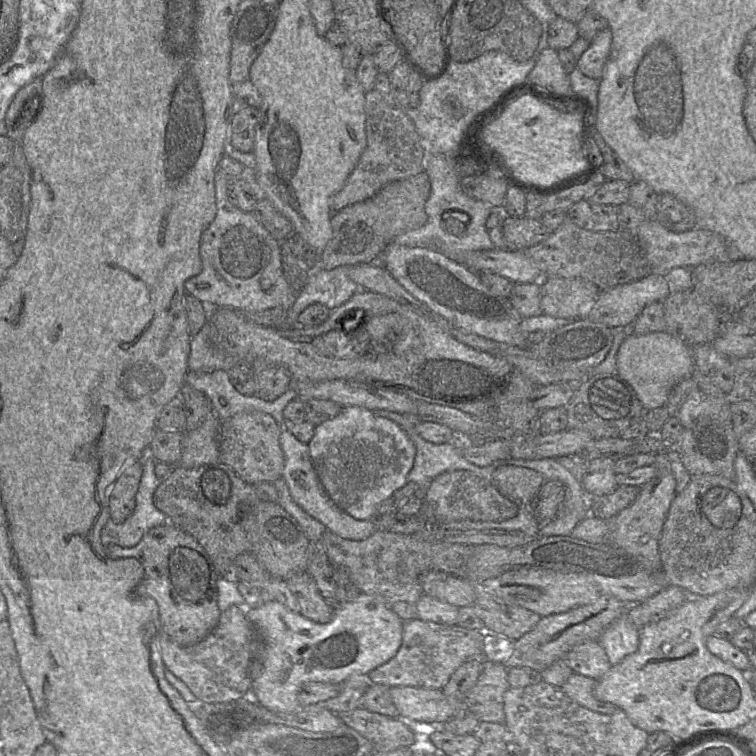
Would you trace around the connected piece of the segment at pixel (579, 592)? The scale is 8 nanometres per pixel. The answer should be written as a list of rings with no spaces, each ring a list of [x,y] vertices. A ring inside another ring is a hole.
[[[532,567],[508,570],[481,582],[481,585],[498,599],[526,608],[541,617],[591,604],[603,595],[600,588],[584,575]]]

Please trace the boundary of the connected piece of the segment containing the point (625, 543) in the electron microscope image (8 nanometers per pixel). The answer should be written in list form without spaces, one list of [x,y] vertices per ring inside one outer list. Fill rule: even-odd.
[[[668,452],[656,456],[655,476],[640,488],[636,500],[609,520],[611,532],[609,543],[626,551],[650,571],[662,570],[659,553],[659,538],[667,518],[670,505],[677,495],[676,480],[668,460]]]

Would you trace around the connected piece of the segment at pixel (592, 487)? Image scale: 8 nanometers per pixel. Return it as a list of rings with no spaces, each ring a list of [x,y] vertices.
[[[597,458],[589,462],[582,478],[583,488],[593,497],[612,493],[619,486],[616,482],[615,460]]]

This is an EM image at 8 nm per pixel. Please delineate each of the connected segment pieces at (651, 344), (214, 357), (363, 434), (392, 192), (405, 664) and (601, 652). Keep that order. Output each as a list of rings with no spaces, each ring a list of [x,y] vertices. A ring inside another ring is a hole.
[[[629,332],[617,354],[617,373],[635,391],[646,409],[664,406],[670,391],[696,370],[691,347],[668,332],[636,335]]]
[[[208,321],[195,336],[191,337],[188,366],[189,370],[201,373],[228,371],[235,366],[233,360],[227,360],[212,344]]]
[[[342,406],[337,416],[317,425],[308,447],[329,497],[357,520],[374,519],[378,505],[408,482],[416,454],[414,443],[397,423],[358,406]]]
[[[423,171],[391,182],[373,197],[334,212],[331,217],[332,238],[320,252],[316,264],[308,272],[308,278],[319,271],[339,266],[375,263],[398,235],[418,229],[426,223],[425,203],[430,190],[430,179]]]
[[[418,618],[403,625],[402,644],[397,654],[368,673],[371,683],[392,686],[414,686],[442,689],[452,674],[466,661],[483,659],[485,630],[466,629]]]
[[[599,640],[575,646],[566,654],[566,661],[574,673],[594,680],[600,679],[611,668],[608,656]]]

